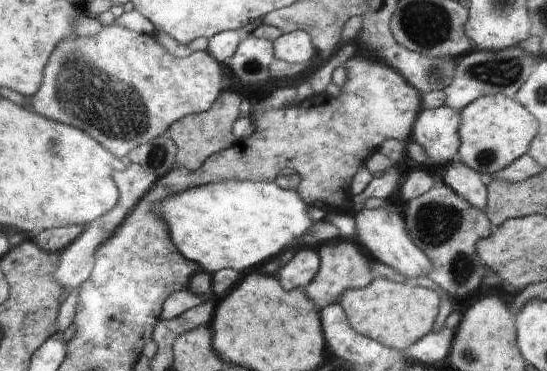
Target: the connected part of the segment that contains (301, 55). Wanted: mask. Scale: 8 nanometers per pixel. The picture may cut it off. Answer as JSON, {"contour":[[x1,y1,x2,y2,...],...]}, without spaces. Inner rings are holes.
{"contour":[[291,31,282,34,273,41,275,44,275,59,291,64,304,63,312,57,311,35,305,31]]}

